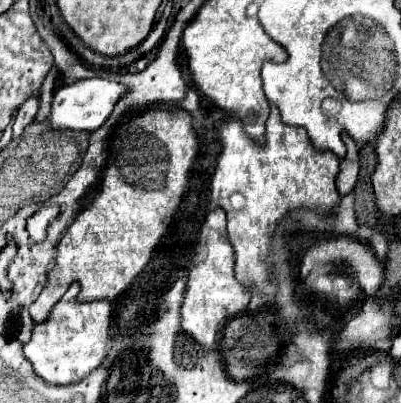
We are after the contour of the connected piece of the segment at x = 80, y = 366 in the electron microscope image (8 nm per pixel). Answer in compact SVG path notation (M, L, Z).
M61 299L45 323L33 327L31 341L25 343L25 357L33 363L35 373L47 383L59 385L61 379L79 383L93 369L97 369L111 349L109 325L113 317L113 305L109 301L79 303L75 299Z

